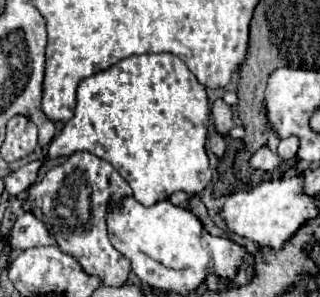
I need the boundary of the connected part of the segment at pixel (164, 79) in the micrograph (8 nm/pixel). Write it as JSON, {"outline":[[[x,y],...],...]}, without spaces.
{"outline":[[[150,53],[150,55],[132,55],[128,59],[122,59],[120,63],[112,65],[110,69],[106,71],[100,71],[88,79],[82,79],[80,85],[78,85],[78,93],[76,93],[76,111],[74,111],[74,117],[64,125],[64,129],[60,131],[58,137],[52,139],[50,143],[50,149],[48,149],[48,157],[68,157],[76,151],[88,151],[88,153],[94,153],[96,157],[108,161],[126,181],[128,185],[132,187],[132,193],[134,193],[134,199],[142,205],[154,205],[156,201],[162,201],[162,199],[170,199],[170,195],[178,193],[178,191],[184,191],[188,195],[198,195],[200,191],[204,191],[204,187],[210,183],[212,179],[212,169],[210,169],[210,163],[208,163],[208,155],[206,155],[206,137],[208,137],[208,125],[210,125],[210,105],[208,105],[208,95],[206,95],[206,89],[204,85],[198,83],[198,79],[190,73],[190,69],[184,65],[184,61],[172,53]]]}

